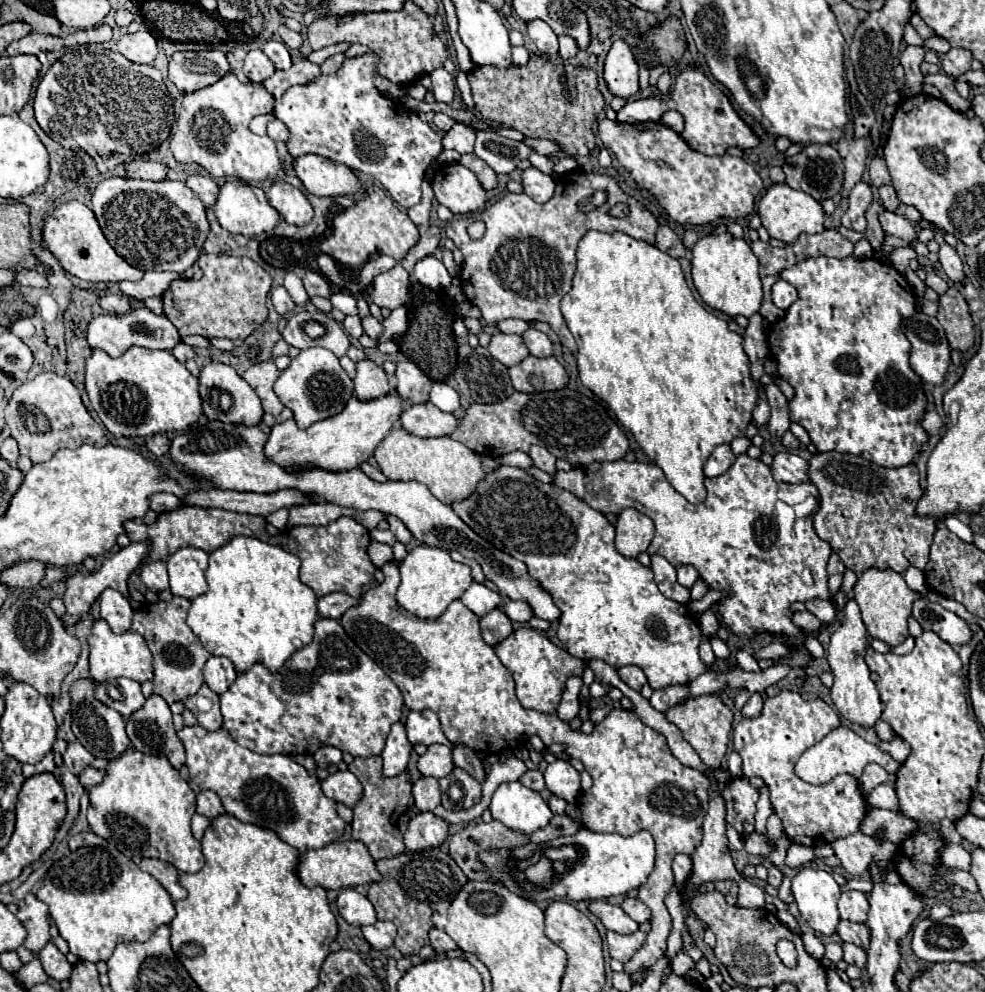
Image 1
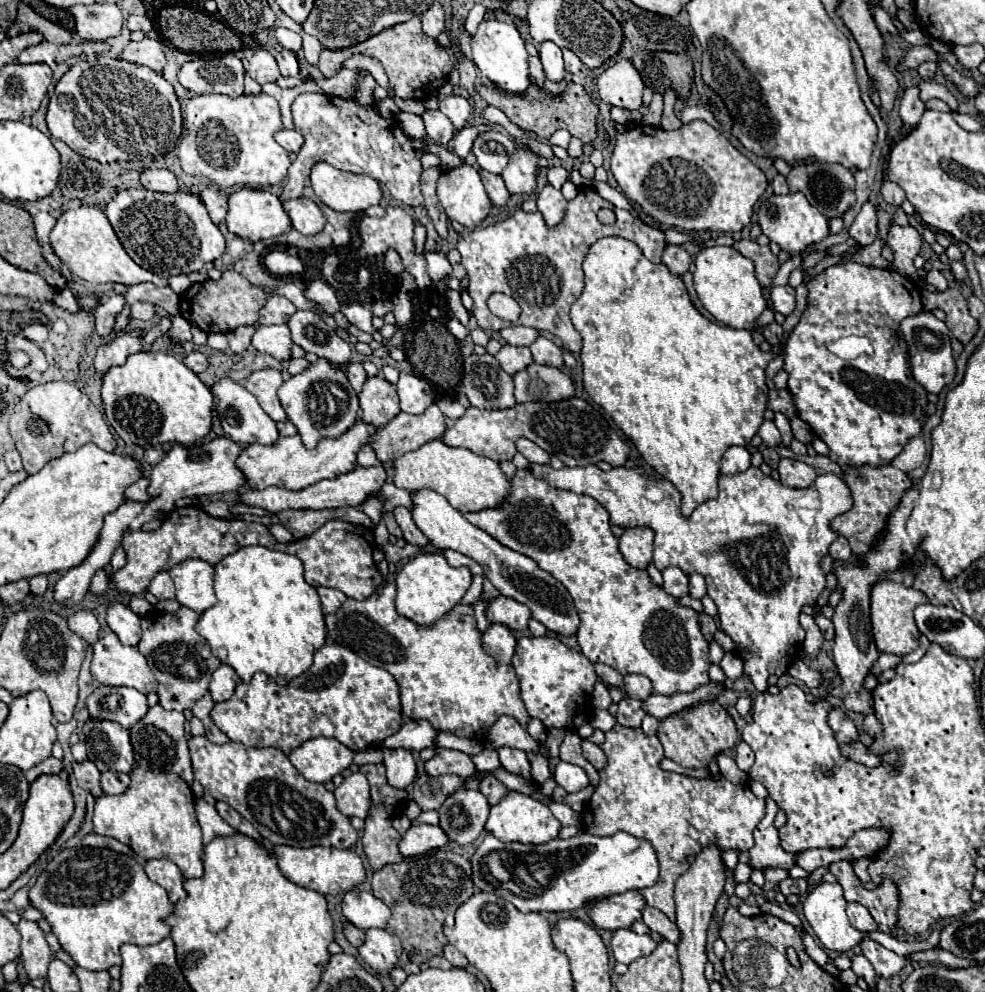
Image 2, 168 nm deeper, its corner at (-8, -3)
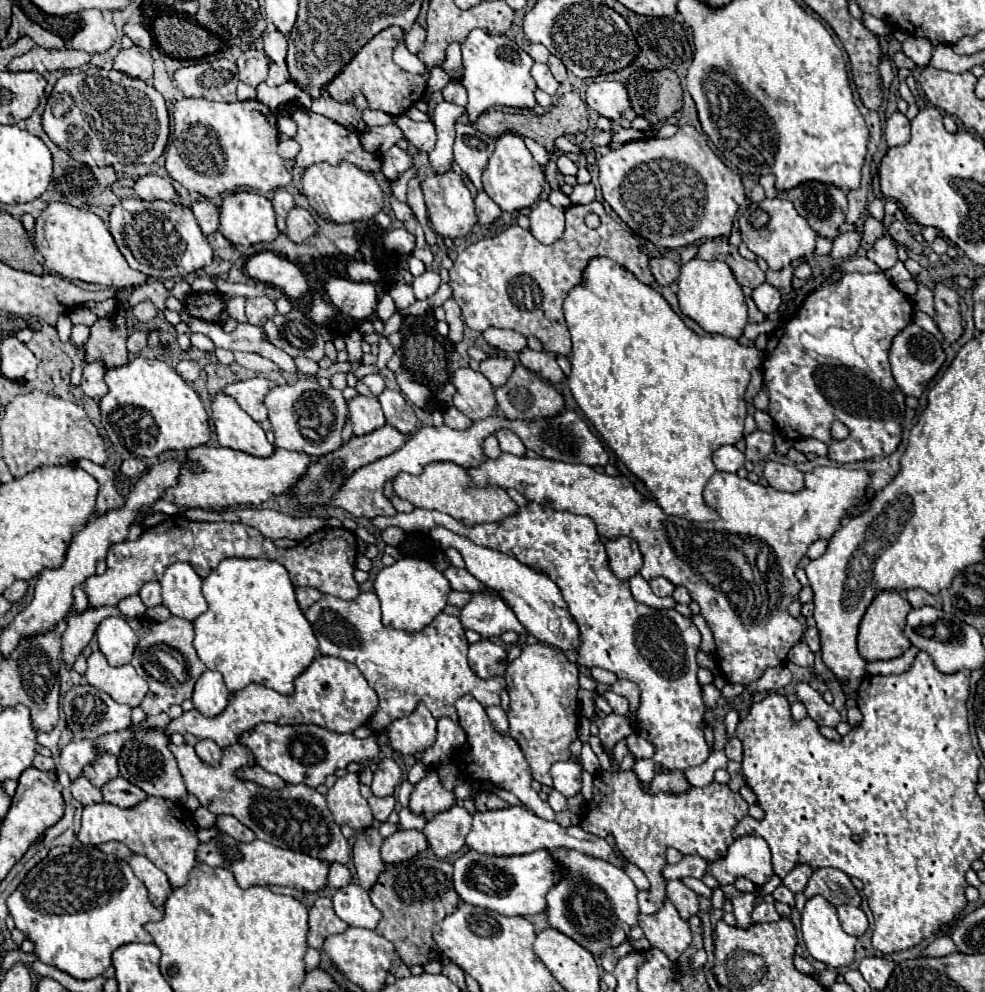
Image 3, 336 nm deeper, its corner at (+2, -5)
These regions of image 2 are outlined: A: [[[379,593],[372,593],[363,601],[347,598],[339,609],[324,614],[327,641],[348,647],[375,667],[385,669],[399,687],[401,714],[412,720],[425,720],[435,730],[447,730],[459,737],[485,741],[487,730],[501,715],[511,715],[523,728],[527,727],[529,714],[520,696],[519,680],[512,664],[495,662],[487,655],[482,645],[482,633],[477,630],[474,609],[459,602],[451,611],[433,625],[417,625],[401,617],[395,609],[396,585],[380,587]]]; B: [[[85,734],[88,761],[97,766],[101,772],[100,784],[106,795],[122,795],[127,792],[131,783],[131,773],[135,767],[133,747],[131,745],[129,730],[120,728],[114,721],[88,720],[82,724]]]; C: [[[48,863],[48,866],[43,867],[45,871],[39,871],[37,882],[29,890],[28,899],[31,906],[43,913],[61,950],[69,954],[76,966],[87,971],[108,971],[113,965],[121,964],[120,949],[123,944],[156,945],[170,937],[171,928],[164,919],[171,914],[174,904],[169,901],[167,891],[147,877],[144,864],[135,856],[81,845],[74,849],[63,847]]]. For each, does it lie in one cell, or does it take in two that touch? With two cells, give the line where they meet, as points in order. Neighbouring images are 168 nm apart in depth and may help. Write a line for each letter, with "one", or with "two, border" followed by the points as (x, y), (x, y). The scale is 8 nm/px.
A: one
B: two, border (101, 773), (106, 770), (114, 770), (130, 774)
C: one

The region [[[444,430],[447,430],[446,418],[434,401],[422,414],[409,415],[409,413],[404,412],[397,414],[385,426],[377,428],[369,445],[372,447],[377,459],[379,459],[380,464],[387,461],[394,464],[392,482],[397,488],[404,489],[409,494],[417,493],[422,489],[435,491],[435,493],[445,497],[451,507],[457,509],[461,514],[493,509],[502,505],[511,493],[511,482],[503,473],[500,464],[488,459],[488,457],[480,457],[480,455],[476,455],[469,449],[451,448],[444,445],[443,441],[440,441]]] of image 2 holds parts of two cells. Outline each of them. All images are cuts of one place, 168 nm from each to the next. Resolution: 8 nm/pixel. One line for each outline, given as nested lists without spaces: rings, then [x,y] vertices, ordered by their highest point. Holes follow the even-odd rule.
[[[434,401],[422,414],[397,414],[385,426],[377,428],[369,445],[380,464],[393,463],[405,453],[440,439],[444,430],[447,430],[446,418]]]
[[[440,439],[429,441],[416,451],[405,453],[393,464],[392,482],[397,488],[404,489],[409,494],[422,489],[435,491],[461,514],[499,507],[511,493],[510,479],[505,476],[499,463],[488,457],[480,457],[469,449],[451,448]]]

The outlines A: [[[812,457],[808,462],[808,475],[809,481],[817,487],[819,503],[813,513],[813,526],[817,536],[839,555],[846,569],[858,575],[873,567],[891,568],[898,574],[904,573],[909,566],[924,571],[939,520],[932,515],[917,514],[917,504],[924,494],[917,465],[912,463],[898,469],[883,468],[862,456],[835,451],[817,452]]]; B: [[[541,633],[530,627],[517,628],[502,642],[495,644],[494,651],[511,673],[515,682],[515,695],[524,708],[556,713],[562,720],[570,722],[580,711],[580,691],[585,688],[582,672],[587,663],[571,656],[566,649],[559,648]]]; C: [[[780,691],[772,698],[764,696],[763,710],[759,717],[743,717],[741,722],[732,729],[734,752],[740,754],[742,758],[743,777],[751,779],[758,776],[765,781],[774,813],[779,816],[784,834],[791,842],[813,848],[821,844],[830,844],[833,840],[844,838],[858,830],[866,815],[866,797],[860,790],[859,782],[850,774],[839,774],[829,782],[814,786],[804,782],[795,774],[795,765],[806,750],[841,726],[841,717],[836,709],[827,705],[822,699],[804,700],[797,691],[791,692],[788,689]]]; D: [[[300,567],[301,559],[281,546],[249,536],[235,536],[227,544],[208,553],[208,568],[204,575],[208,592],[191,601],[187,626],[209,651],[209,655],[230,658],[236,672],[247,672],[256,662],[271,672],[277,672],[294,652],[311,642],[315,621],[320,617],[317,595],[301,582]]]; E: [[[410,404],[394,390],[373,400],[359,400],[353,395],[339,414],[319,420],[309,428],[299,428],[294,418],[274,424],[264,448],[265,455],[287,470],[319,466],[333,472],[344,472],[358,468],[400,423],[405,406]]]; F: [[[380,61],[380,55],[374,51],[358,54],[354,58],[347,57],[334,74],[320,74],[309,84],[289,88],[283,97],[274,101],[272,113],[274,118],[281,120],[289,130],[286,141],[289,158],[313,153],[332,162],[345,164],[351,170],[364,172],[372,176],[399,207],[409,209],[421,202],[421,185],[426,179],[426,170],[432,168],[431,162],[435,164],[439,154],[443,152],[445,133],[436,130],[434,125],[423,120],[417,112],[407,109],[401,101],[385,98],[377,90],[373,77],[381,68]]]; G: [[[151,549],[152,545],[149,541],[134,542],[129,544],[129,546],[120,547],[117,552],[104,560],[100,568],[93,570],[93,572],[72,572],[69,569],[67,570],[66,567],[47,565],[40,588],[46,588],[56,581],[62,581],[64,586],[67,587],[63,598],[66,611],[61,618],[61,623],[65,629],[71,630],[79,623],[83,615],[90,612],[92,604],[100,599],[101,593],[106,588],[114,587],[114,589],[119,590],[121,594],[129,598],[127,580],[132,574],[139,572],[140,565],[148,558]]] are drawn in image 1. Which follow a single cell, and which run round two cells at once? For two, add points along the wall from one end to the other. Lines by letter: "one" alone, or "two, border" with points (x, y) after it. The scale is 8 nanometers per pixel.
A: one
B: two, border (581, 677), (571, 675), (564, 682), (556, 712)
C: one
D: one
E: one
F: one
G: one

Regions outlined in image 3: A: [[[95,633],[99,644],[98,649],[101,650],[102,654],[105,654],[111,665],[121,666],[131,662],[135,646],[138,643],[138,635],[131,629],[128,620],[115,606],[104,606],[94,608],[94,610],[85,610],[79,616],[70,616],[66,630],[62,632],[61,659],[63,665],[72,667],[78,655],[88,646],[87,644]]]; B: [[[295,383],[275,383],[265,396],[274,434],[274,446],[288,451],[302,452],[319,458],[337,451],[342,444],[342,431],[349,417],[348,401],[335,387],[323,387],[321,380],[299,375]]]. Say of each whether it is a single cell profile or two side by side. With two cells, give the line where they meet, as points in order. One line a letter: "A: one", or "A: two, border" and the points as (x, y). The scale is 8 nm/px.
A: two, border (121, 616), (110, 615), (105, 617), (96, 627), (96, 632)
B: one

